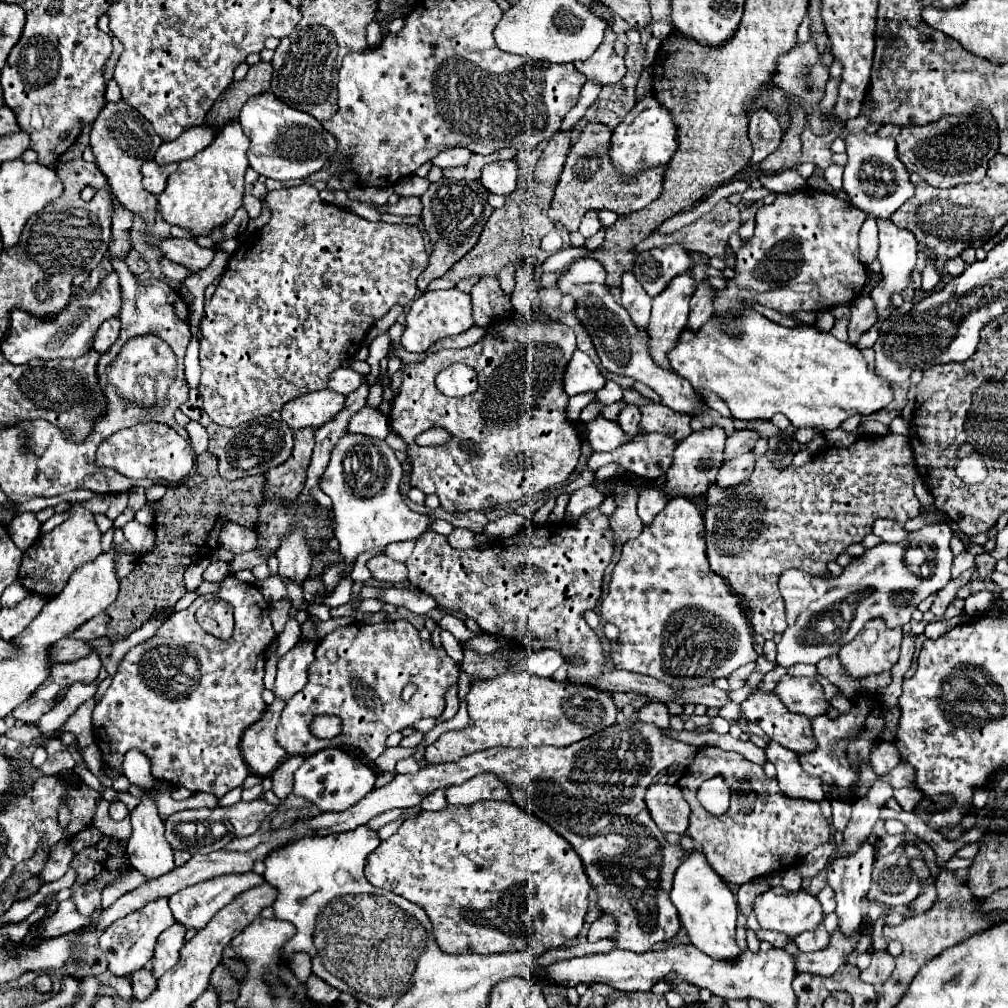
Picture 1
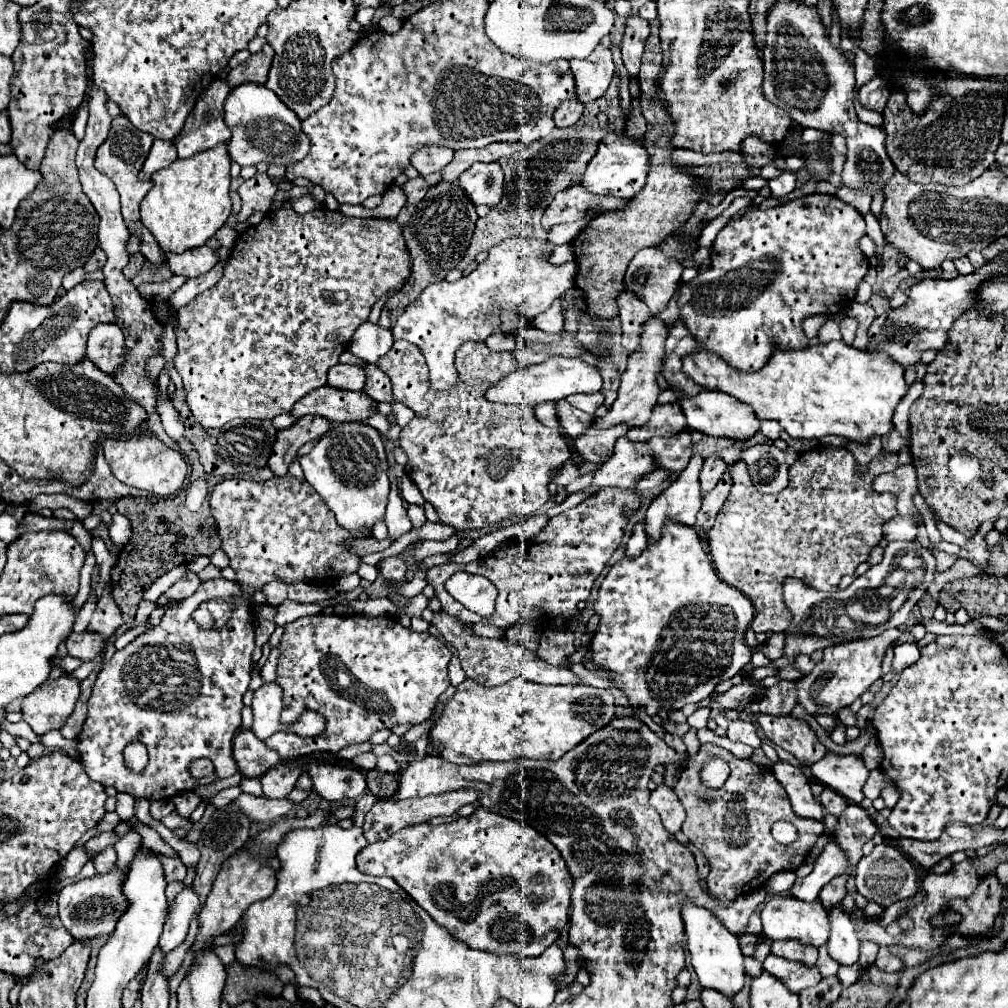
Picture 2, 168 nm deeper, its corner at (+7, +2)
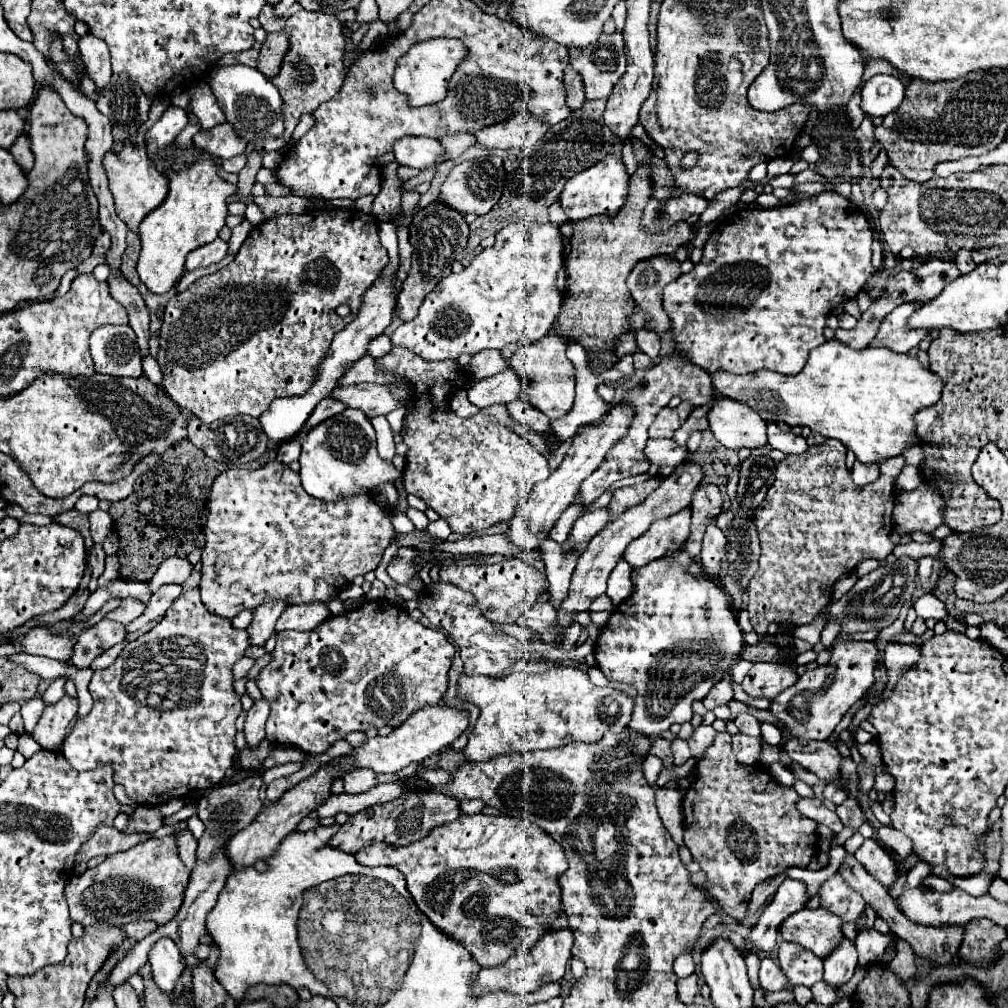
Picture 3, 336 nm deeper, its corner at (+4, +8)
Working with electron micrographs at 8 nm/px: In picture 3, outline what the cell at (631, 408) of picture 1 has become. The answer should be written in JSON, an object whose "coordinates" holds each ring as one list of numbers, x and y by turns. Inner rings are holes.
{"coordinates":[[650,438,648,444,646,444,644,454,648,456,652,466,658,466,658,468,662,468,662,466,676,468,676,466,680,466,680,464,684,464,688,460,690,452,688,452,686,446,674,444,674,440,666,440,666,438,652,440]]}

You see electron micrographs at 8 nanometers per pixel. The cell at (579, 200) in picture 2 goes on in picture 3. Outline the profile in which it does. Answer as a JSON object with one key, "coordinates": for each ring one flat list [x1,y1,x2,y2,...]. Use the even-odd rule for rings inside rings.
{"coordinates":[[556,202,556,204,552,204,550,206,550,222,554,224,554,226,560,226,560,224,564,224,564,222,568,222,568,216,564,214,564,210,560,208,560,204]]}

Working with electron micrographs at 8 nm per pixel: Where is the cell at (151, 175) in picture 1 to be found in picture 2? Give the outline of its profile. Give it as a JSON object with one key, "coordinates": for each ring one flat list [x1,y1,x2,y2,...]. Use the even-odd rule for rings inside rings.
{"coordinates":[[155,140,153,146,151,146,151,152,139,172,139,178,141,180,151,180,151,176,161,170,161,168,167,168,173,160,177,158,177,152,173,148,173,142,171,140]]}

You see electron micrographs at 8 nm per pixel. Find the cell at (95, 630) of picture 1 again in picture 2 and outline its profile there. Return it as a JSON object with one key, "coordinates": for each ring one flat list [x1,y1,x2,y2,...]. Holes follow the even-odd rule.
{"coordinates":[[103,588,103,594,101,594,101,600,97,604,97,610,93,614,93,620,89,622,87,626,87,632,95,632,95,634,101,634,105,640,123,624,121,620,121,610,117,608,117,604,113,602,113,596,111,596,111,590,109,588]]}

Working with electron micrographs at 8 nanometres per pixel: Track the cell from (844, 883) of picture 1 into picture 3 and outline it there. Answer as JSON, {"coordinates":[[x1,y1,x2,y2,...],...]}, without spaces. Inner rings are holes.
{"coordinates":[[844,938,844,942,828,958,824,958,824,982,838,990,852,978,856,964,858,964,856,946,854,942]]}

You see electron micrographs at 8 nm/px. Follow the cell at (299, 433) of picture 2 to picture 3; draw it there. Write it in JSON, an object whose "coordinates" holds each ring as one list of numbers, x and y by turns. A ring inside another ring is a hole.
{"coordinates":[[324,398,324,400,314,408,314,412,312,412,312,416,308,418,308,422,306,422,306,426,304,426,302,434,304,434,304,432,308,432,310,428,318,426,318,424,320,424,320,422,324,422,326,418,332,418,334,414,338,414,338,412,342,412,342,410,344,410,344,404,342,404,340,400]]}

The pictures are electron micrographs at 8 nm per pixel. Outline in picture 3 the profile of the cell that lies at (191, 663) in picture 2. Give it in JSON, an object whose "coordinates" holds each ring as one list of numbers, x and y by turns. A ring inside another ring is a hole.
{"coordinates":[[198,588,186,590,168,608,162,622,142,638,128,642,108,670,94,672,90,680,94,706,88,716,76,720,70,736,64,740,64,758,76,770,112,764,114,784,122,784,128,798,140,806,154,806,156,798,180,798,192,790,216,786,236,756,234,722,240,716,240,700,232,688,232,666,244,656,248,646,246,630,236,630,230,626,230,620,210,614,200,600],[134,650,140,652,140,670,126,666]]}

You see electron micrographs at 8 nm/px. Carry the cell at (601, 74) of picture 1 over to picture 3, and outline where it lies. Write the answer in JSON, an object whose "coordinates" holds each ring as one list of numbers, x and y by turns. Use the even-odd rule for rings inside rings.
{"coordinates":[[622,32,602,34,590,48,568,48,570,64,584,78,586,98,608,98,618,78,626,72]]}

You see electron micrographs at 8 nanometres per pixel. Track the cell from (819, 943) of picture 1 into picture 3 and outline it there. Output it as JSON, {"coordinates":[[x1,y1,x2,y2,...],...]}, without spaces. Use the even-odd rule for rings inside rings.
{"coordinates":[[782,942,778,948,778,962,792,986,812,988,816,982,822,980,822,958,814,956,810,950,798,944]]}

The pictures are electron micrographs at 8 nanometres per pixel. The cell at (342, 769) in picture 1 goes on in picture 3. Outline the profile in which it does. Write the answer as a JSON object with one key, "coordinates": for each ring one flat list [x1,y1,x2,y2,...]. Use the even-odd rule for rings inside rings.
{"coordinates":[[354,770,344,776,344,792,348,794,364,794,376,784,376,774,370,770]]}

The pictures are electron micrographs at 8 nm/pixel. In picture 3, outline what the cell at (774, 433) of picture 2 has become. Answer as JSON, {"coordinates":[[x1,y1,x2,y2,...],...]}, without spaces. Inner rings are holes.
{"coordinates":[[768,424,768,444,784,454,800,454,806,450,804,436,780,430,776,424]]}

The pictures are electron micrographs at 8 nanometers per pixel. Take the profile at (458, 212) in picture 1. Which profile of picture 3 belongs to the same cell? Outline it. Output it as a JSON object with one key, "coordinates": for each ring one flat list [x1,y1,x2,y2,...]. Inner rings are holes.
{"coordinates":[[438,200,422,208,414,216,410,224,410,244,414,248,412,268,402,284,402,292,398,294,398,302,396,302,396,314,402,322,412,320,418,314,418,308,426,298,426,294,430,294,436,288,436,284,452,272,450,266,456,258,460,258,462,250,466,248,466,242,468,242,468,224,464,222,464,216,440,204]]}

